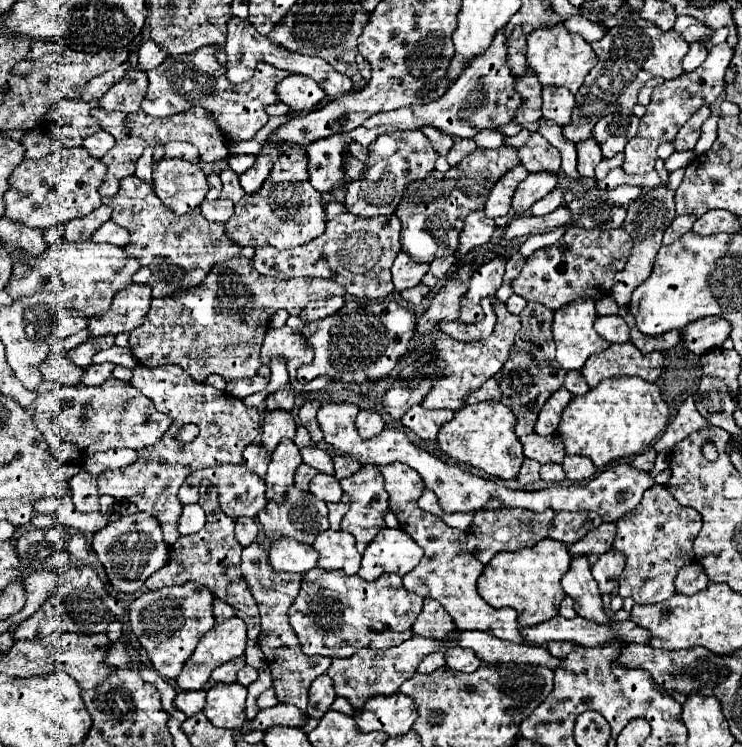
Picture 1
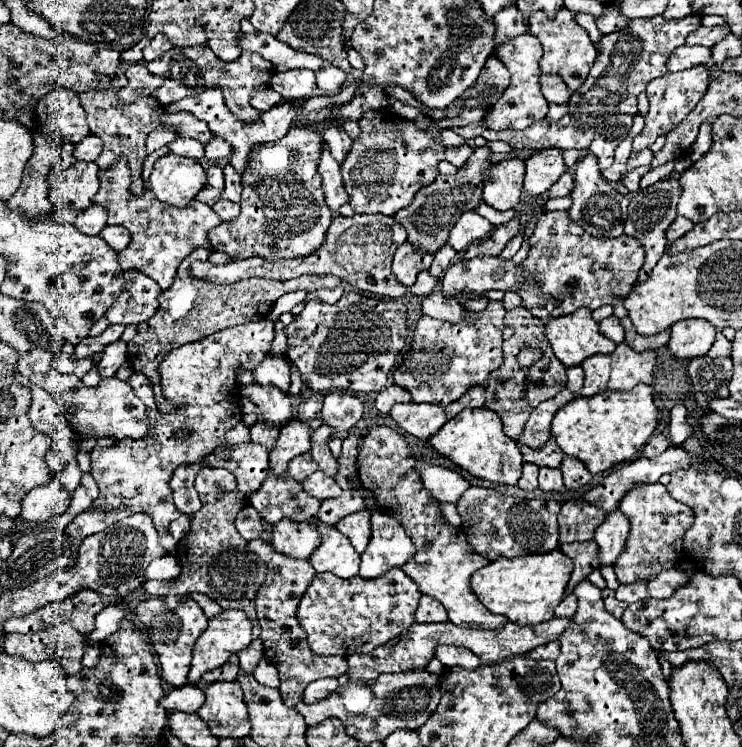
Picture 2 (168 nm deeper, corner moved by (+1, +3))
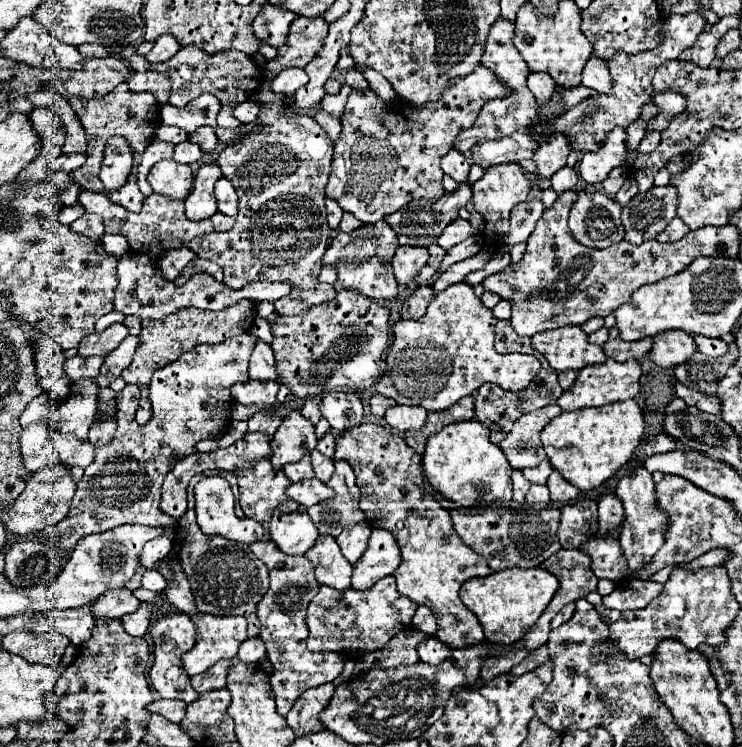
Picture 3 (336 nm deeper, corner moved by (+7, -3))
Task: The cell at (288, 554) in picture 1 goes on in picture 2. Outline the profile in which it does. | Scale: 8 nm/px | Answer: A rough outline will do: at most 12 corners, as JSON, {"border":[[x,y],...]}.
{"border":[[280,520],[272,546],[308,558],[320,544],[318,522]]}

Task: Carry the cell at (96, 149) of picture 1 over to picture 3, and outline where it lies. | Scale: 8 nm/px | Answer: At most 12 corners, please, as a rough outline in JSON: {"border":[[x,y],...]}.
{"border":[[62,154],[52,162],[52,170],[74,172],[88,154]]}

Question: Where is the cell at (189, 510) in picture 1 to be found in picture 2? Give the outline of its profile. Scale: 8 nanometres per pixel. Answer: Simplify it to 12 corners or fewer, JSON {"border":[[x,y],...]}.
{"border":[[186,514],[170,524],[170,536],[180,540],[190,530]]}

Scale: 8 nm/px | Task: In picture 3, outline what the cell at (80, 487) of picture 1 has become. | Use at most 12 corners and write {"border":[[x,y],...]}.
{"border":[[52,432],[62,464],[86,468],[94,446],[78,438]]}

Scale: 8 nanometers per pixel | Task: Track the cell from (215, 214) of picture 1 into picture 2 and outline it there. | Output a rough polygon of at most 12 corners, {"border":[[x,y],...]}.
{"border":[[218,200],[212,208],[222,220],[234,220],[240,204]]}

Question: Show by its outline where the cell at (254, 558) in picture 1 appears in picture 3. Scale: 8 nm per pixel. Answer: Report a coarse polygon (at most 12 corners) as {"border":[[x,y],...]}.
{"border":[[270,540],[250,550],[270,570],[258,638],[278,714],[344,670],[306,648],[314,566]]}

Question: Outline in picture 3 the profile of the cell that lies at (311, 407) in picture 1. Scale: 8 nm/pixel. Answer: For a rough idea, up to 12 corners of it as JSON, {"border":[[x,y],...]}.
{"border":[[320,396],[308,398],[302,416],[312,424],[320,420]]}

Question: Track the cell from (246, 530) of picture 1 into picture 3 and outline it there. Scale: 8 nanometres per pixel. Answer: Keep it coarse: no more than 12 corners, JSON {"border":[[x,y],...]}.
{"border":[[202,478],[196,520],[204,534],[240,544],[264,538],[264,526],[238,518],[230,484]]}

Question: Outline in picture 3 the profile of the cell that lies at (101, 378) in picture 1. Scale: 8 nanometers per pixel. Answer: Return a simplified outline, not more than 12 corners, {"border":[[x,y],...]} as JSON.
{"border":[[128,336],[106,354],[96,376],[98,386],[110,386],[132,362],[138,336]]}

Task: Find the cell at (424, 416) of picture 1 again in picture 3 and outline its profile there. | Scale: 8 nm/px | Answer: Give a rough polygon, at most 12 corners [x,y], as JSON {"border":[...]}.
{"border":[[392,406],[384,420],[398,432],[422,430],[428,412],[420,406]]}

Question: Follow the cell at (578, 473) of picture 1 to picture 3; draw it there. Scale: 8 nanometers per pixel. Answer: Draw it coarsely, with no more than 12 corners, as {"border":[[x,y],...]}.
{"border":[[558,470],[548,478],[550,498],[570,502],[580,494]]}

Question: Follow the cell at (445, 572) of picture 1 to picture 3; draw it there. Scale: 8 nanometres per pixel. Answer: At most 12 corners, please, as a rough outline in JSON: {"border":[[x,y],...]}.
{"border":[[390,428],[336,438],[368,522],[396,536],[400,594],[452,648],[484,640],[458,588],[492,570]]}

